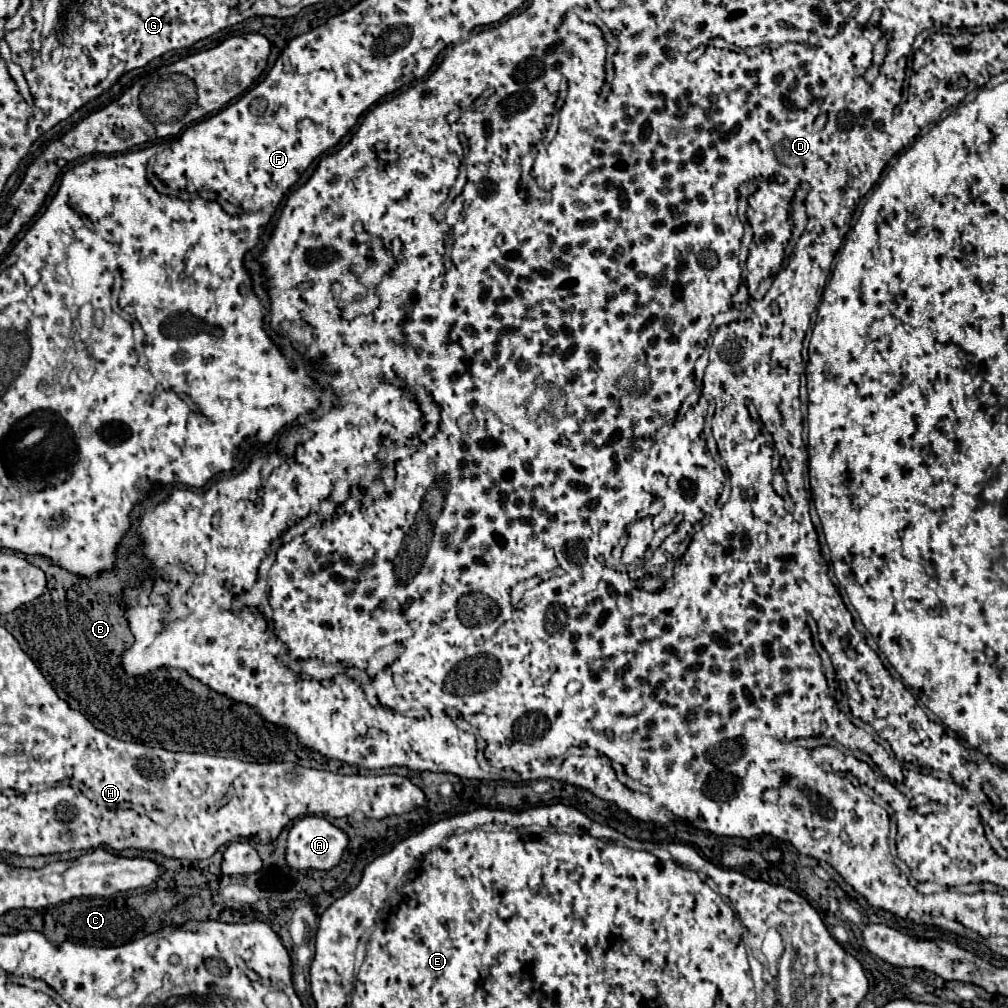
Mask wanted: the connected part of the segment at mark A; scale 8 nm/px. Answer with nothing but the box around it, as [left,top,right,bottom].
[286,816,348,870]

